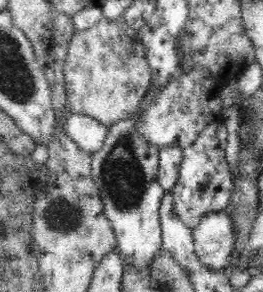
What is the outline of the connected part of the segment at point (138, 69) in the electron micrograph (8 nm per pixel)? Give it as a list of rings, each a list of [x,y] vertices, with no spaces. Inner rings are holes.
[[[103,17],[91,28],[75,32],[64,64],[69,112],[91,116],[109,128],[139,108],[152,84],[141,37],[123,17],[115,20]]]

